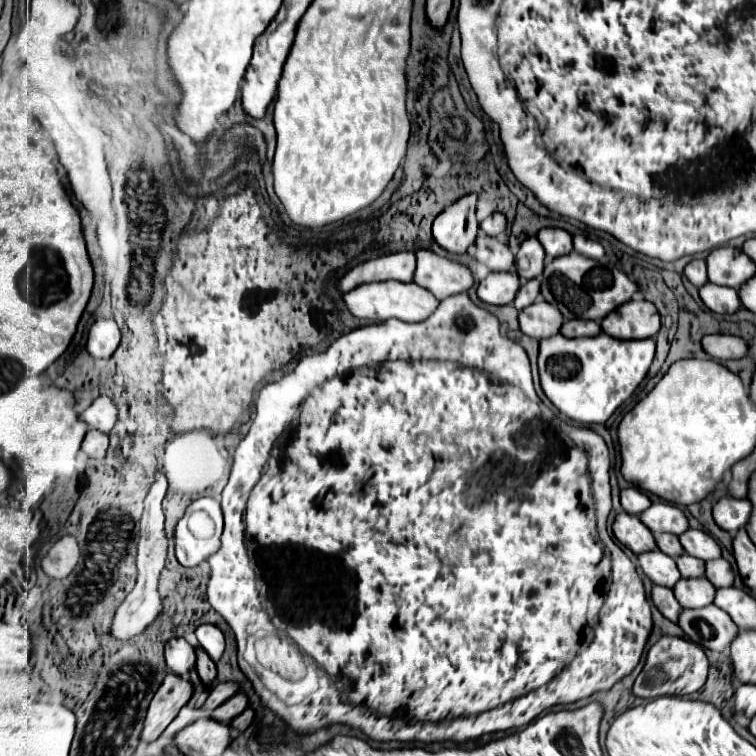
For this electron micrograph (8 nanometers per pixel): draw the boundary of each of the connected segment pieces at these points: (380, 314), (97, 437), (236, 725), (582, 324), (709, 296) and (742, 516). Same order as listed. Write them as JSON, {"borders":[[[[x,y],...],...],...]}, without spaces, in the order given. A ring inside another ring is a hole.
{"borders":[[[[380,281],[380,283],[364,283],[344,295],[344,301],[354,317],[360,319],[372,319],[372,321],[388,321],[392,317],[402,319],[406,323],[420,323],[428,319],[440,301],[428,293],[428,289],[422,289],[416,283],[398,283],[398,281]]],[[[90,429],[82,441],[82,451],[92,459],[104,459],[108,449],[108,435],[98,429]]],[[[246,709],[242,715],[238,715],[238,717],[232,721],[232,729],[244,731],[252,721],[254,721],[254,711],[252,711],[252,709]]],[[[572,319],[572,321],[566,321],[560,329],[560,333],[564,337],[594,337],[598,333],[602,333],[600,325],[594,323],[594,321],[580,321],[580,319]]],[[[712,283],[702,285],[700,299],[714,313],[734,313],[740,307],[738,291],[722,287],[722,285],[712,285]]],[[[724,497],[714,505],[714,521],[730,535],[734,535],[738,529],[742,529],[748,523],[750,513],[752,505],[748,499]]]]}

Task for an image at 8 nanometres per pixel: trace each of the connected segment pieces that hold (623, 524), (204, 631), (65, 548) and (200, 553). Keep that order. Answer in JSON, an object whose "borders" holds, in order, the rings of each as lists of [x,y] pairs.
{"borders":[[[[620,513],[612,529],[614,529],[614,537],[624,547],[628,547],[634,555],[640,555],[640,553],[656,549],[654,535],[650,533],[650,529],[636,515]]],[[[200,625],[196,629],[196,637],[202,649],[212,657],[212,661],[218,661],[222,657],[226,643],[224,643],[224,633],[216,625]]],[[[66,535],[42,559],[42,569],[52,579],[64,579],[74,571],[78,559],[80,559],[80,547],[76,543],[76,537]]],[[[212,497],[196,499],[176,525],[176,557],[184,567],[196,567],[220,549],[222,509]]]]}

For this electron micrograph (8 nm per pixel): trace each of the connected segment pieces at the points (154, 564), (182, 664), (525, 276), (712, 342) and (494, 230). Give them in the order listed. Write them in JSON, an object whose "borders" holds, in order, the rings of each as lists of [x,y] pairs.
{"borders":[[[[164,473],[156,475],[156,481],[146,497],[146,507],[144,507],[144,515],[140,521],[140,541],[138,541],[138,581],[136,587],[128,593],[128,597],[122,601],[122,605],[116,609],[116,615],[112,619],[112,627],[110,627],[110,635],[118,641],[130,641],[134,637],[138,637],[148,625],[152,625],[152,621],[156,621],[156,617],[160,617],[162,613],[162,597],[158,593],[158,577],[160,571],[164,569],[164,561],[166,561],[166,551],[168,551],[168,539],[164,533],[164,513],[162,513],[162,499],[166,495],[166,477]]],[[[174,637],[166,645],[166,665],[176,675],[186,675],[196,663],[196,649],[184,637]]],[[[528,237],[516,255],[516,271],[520,273],[520,279],[530,281],[538,277],[544,267],[544,257],[546,253],[540,241],[536,237]]],[[[706,335],[702,339],[702,347],[716,359],[738,359],[748,351],[746,341],[734,335]]],[[[492,213],[490,217],[486,217],[482,223],[480,223],[480,229],[486,231],[488,235],[496,237],[500,235],[504,229],[506,229],[506,217],[502,213]]]]}

